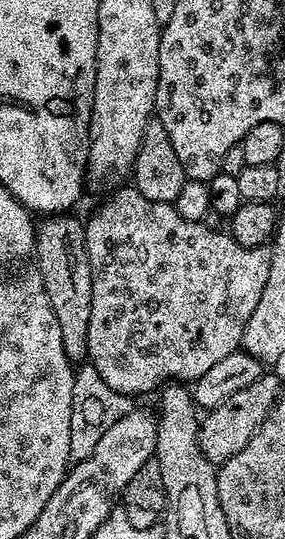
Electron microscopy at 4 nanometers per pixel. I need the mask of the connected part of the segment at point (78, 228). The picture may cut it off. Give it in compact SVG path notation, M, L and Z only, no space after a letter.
M66 212L52 213L37 223L34 261L38 263L46 295L52 304L52 312L56 312L56 324L60 324L60 340L64 340L64 352L70 357L71 363L78 364L86 358L88 348L88 316L92 316L92 268L86 247L86 227L81 221L69 218L70 216Z

